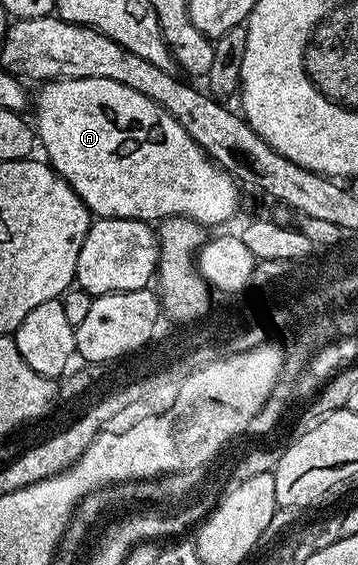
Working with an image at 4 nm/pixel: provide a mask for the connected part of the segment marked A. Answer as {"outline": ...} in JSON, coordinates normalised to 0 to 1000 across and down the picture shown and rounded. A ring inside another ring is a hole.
{"outline":[[[154,138],[109,159],[106,175],[89,181],[89,195],[95,188],[106,200],[103,250],[115,264],[128,264],[134,292],[235,354],[254,381],[377,386],[422,396],[458,386],[534,386],[595,404],[662,375],[668,324],[634,301],[612,297],[436,177],[413,177],[380,156],[324,149],[324,142]]]}

